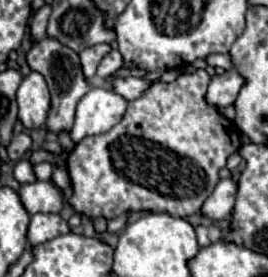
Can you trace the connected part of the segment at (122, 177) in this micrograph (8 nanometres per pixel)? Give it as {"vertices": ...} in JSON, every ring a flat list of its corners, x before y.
{"vertices":[[196,70,192,74,180,74,174,82,166,84,166,82,154,82,150,84,150,88,146,88,146,92,138,98,138,100,132,100,128,104,128,110,124,114,124,118,108,132,104,134,98,134,98,136,88,136,84,138,82,142,78,142,74,146,74,150,68,154,68,174,70,174,70,182,72,182,72,198,68,200,70,206,78,212,78,214,84,214,88,216,90,220,98,220,98,218,106,218,106,220,112,220,112,218,118,218,122,214,134,214,134,212,166,212,170,216,176,216,176,218,186,218,186,216,192,216,200,210,200,206,204,204,204,200,208,198,208,194,212,194,212,190,216,188,216,184,220,182,220,176,218,172,226,166,226,160,230,154,238,152,242,142,234,142,232,136,236,134,236,128,230,120,226,120,218,108,214,108,212,104,208,104,206,100,206,88,210,84,210,76,206,70]]}

